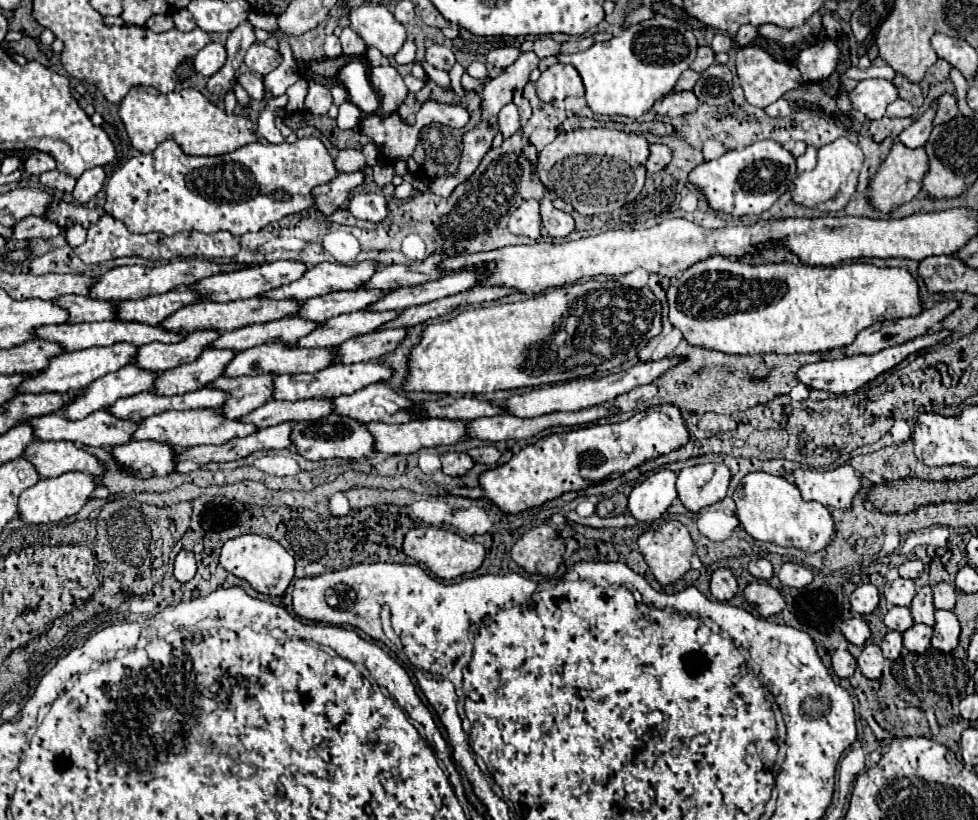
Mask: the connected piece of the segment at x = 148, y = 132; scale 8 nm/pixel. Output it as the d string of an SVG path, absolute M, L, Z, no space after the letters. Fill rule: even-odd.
M136 85L120 101L118 115L126 127L132 147L138 149L140 153L154 151L166 139L174 139L186 155L194 155L194 157L224 155L236 151L238 147L258 141L256 133L252 131L252 121L248 119L246 113L228 115L196 89L158 93L154 91L154 87Z

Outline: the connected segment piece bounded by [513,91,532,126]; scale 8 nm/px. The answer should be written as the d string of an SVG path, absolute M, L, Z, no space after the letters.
M516 91L513 102L517 105L520 112L521 125L524 126L532 115L532 109L528 100L523 96L522 91Z

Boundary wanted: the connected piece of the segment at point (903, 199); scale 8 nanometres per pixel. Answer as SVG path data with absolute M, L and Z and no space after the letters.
M896 141L890 147L890 153L884 159L884 163L878 167L876 175L872 175L870 179L870 189L866 193L870 205L882 213L892 213L896 207L912 201L922 189L922 179L926 171L928 171L928 157L926 157L924 147L908 149L900 141Z

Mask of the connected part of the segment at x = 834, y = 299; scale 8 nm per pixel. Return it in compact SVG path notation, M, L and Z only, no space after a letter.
M712 257L706 261L700 261L696 265L692 265L688 271L684 271L676 281L670 283L668 291L666 291L666 299L668 299L668 307L670 307L670 323L682 331L684 339L694 345L694 347L706 347L712 351L720 351L720 353L730 353L730 355L756 355L756 353L820 353L820 351L828 351L828 349L836 349L836 347L846 347L850 345L856 335L870 327L872 323L878 321L886 321L886 319L900 319L900 317L912 317L918 315L922 311L922 303L918 297L918 283L914 281L914 277L906 271L906 269L882 269L876 267L872 263L844 263L844 265L836 265L836 267L810 267L810 265L794 265L794 263L766 263L766 265L752 265L752 263L742 263L742 261L734 261L734 259L726 259L726 257Z

